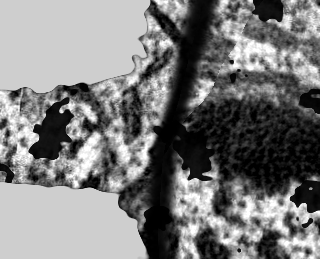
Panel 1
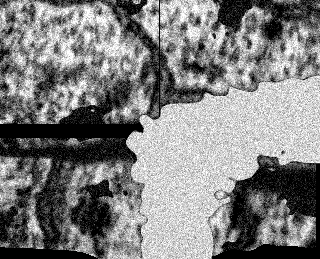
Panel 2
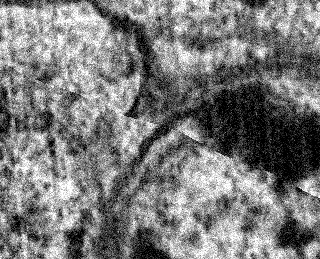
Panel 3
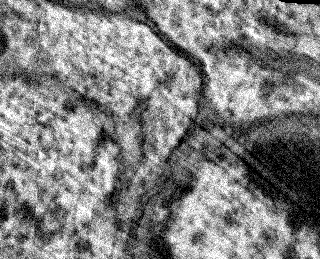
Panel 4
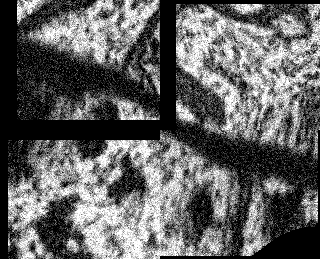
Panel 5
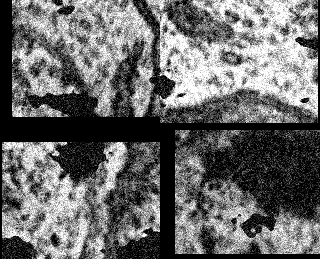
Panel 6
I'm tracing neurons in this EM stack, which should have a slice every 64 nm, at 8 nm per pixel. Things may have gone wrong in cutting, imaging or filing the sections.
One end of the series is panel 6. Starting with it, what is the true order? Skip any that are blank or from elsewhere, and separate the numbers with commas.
6, 1, 4, 3, 2, 5

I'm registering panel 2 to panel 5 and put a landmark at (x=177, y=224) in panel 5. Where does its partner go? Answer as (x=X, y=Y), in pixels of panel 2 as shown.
(x=109, y=222)

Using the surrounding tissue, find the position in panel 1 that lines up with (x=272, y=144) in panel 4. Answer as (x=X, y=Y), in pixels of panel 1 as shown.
(x=224, y=101)

